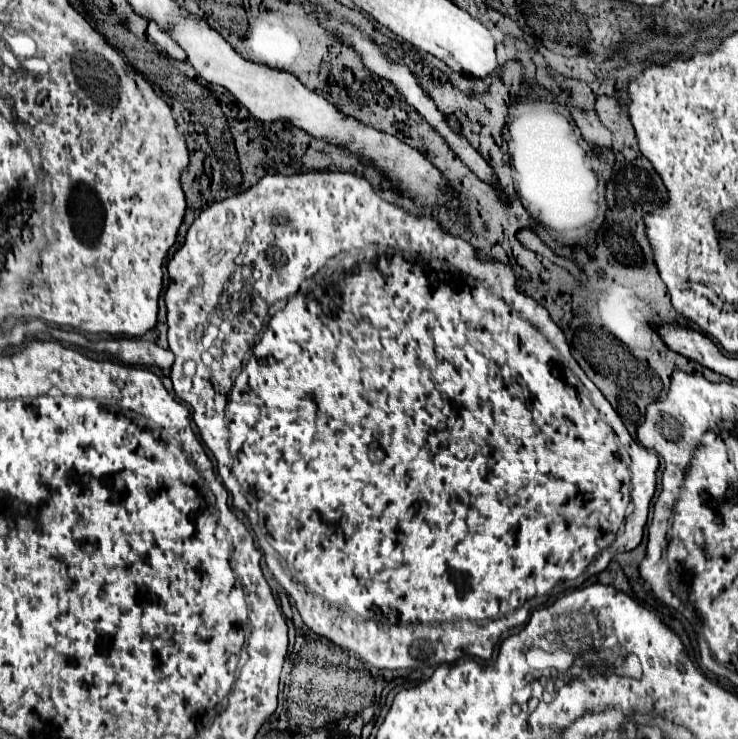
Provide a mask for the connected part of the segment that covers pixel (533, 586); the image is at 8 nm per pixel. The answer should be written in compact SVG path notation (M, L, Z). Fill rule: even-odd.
M310 171L310 173L290 175L290 177L284 177L284 175L266 175L254 187L250 187L248 191L238 193L234 197L228 197L224 201L216 201L208 209L204 209L198 215L198 219L192 223L192 227L188 229L184 245L170 259L168 273L170 273L170 285L168 285L168 291L166 291L168 347L170 347L170 351L176 357L176 361L172 365L172 375L170 375L172 383L174 383L176 397L182 399L184 403L188 403L192 407L192 411L194 411L194 423L196 423L196 427L200 431L200 437L202 437L204 445L216 457L218 475L222 477L224 487L232 493L234 507L240 509L240 511L244 511L248 515L250 527L252 527L252 531L258 537L258 543L260 543L260 549L264 553L268 569L274 573L276 581L284 587L284 591L294 599L296 609L302 615L302 621L314 633L318 633L322 637L328 637L330 641L334 641L336 645L340 645L340 647L344 647L348 651L358 653L366 663L370 663L370 665L374 665L378 669L416 669L416 667L420 667L420 663L422 663L422 667L440 665L440 663L452 663L452 661L456 661L460 657L466 657L466 655L478 657L478 659L490 659L492 651L494 651L494 645L498 643L500 635L504 631L516 627L516 625L522 625L522 621L514 621L512 613L518 611L518 609L522 609L522 603L526 603L526 599L532 599L534 595L546 595L558 583L564 583L564 581L570 581L570 583L564 585L564 589L576 589L588 577L598 575L600 571L604 571L608 567L608 563L614 557L614 549L616 551L618 549L620 551L628 551L628 549L638 547L641 543L642 529L644 529L644 525L647 523L650 510L650 499L652 499L654 487L656 487L656 471L658 471L658 455L656 452L643 447L634 437L628 435L626 427L620 421L620 415L612 409L612 405L604 399L604 395L594 387L594 383L586 377L586 373L574 361L574 357L570 353L570 345L566 343L566 337L564 337L562 329L550 319L548 311L542 305L538 305L534 299L526 297L524 293L520 293L516 289L516 275L514 275L514 271L508 265L504 265L504 263L500 263L498 259L492 259L492 257L480 259L476 255L476 249L470 243L466 243L464 239L454 237L448 231L444 231L442 225L436 219L412 215L406 209L402 209L400 205L384 201L374 191L374 187L368 183L368 179L356 177L352 173L330 173L330 171ZM238 261L240 263L248 261L248 263L246 263L246 267L238 267ZM284 297L288 297L284 309L280 309L278 313L274 313L274 317L270 319L268 327L264 329L260 341L254 345L254 339L260 333L260 329L264 325L264 319L268 317L270 305L276 299L284 299ZM252 345L254 345L254 353L248 359L248 363L243 365Z

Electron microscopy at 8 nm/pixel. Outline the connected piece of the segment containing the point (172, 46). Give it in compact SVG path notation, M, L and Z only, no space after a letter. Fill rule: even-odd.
M150 23L148 25L148 35L154 39L154 43L166 51L172 59L176 61L186 61L186 53L182 51L182 47L178 47L178 43L174 43L174 39L170 39L170 33L164 27L158 27L158 23Z

